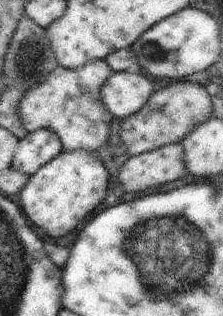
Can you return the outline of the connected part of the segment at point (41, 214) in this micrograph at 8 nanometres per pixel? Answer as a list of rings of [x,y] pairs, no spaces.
[[[74,150],[70,153],[60,152],[52,161],[43,165],[34,175],[29,176],[28,183],[20,194],[21,210],[36,227],[44,229],[52,239],[60,239],[86,222],[86,217],[108,195],[108,169],[97,156],[86,150]]]

